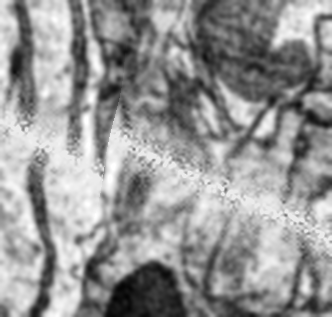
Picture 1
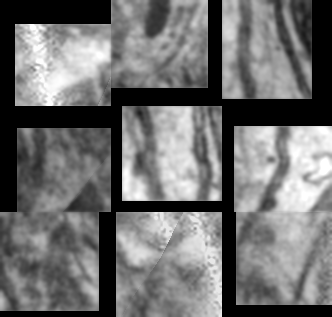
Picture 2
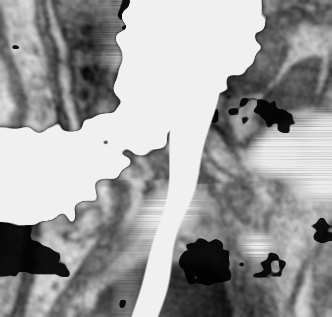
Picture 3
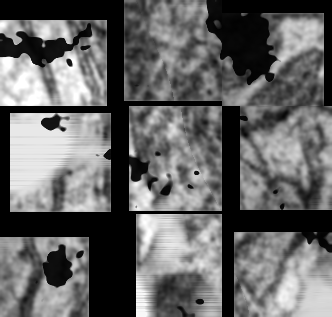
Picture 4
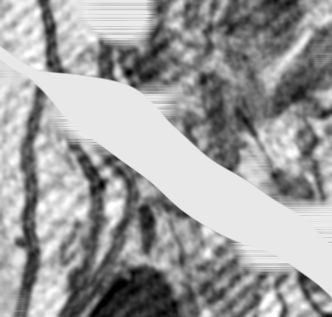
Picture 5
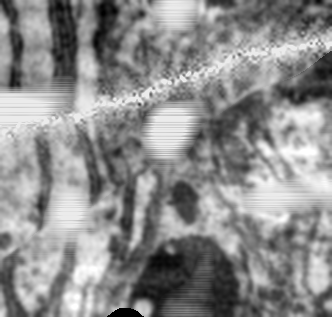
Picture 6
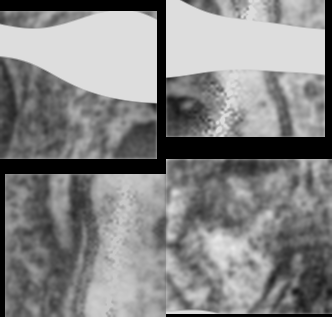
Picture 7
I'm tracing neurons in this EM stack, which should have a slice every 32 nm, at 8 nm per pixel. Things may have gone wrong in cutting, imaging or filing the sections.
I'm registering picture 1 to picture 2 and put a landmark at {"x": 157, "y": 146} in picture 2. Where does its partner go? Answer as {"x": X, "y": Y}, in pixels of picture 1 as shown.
{"x": 36, "y": 43}

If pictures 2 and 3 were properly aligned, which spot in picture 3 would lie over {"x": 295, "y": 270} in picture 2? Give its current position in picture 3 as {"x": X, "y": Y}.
{"x": 288, "y": 289}

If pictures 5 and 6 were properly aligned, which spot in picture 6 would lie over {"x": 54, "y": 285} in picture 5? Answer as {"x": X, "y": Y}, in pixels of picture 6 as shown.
{"x": 99, "y": 240}

